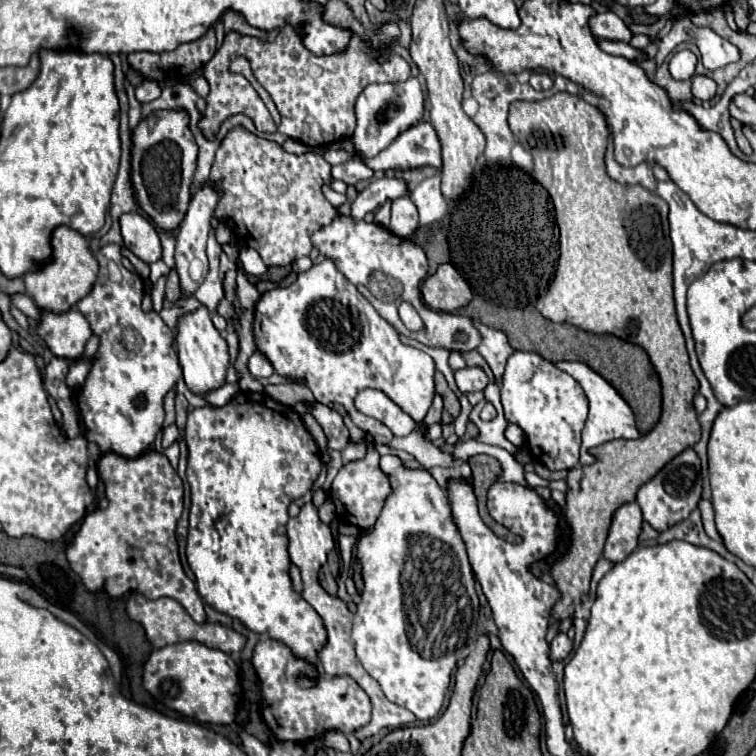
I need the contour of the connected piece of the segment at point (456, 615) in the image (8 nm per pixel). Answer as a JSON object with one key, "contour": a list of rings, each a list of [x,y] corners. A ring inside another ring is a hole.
{"contour":[[[395,455],[381,457],[381,469],[389,475],[393,493],[369,533],[357,543],[361,577],[367,587],[353,619],[353,645],[365,671],[381,685],[385,697],[417,715],[419,721],[433,719],[445,699],[449,677],[457,665],[455,651],[467,641],[467,627],[479,613],[479,597],[467,559],[465,543],[455,527],[447,493],[425,469],[405,469]]]}

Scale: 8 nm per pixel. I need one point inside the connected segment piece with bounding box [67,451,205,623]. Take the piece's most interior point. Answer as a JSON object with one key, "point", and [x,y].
{"point":[130,546]}

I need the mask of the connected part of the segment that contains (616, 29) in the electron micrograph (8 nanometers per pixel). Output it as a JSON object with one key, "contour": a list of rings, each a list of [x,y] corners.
{"contour":[[[611,11],[595,13],[589,19],[589,27],[591,27],[591,33],[601,39],[609,39],[609,41],[629,41],[631,39],[631,31],[627,29],[627,25]]]}

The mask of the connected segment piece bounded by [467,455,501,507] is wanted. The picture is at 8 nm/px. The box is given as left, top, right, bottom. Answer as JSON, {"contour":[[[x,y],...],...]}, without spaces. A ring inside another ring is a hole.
{"contour":[[[475,455],[471,459],[467,459],[471,471],[473,471],[473,491],[479,499],[479,507],[483,507],[483,493],[489,491],[489,487],[495,483],[497,475],[501,473],[501,467],[499,467],[499,461],[493,459],[493,457],[487,457],[487,455]]]}

